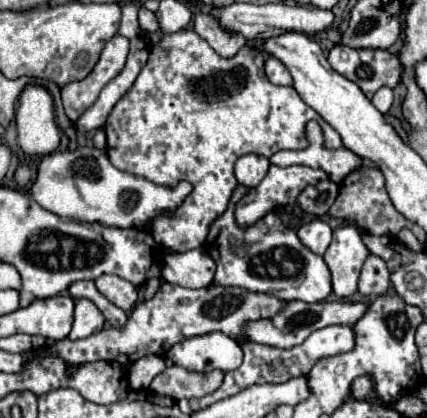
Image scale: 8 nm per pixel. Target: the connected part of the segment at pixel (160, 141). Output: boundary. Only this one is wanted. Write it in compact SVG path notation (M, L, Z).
M183 29L163 35L159 43L151 45L147 65L141 69L133 87L111 109L105 123L107 157L119 171L145 177L147 181L163 187L175 187L179 181L189 181L193 185L193 191L171 215L161 215L147 223L159 245L173 251L203 247L205 233L209 233L209 221L227 209L227 201L237 187L233 165L241 155L257 153L271 157L281 149L305 149L305 125L309 119L317 119L321 125L327 149L343 147L339 133L317 111L313 111L293 87L279 87L267 77L263 79L263 65L265 59L257 47L245 45L233 57L225 59L217 55L205 39L197 37L195 31Z

